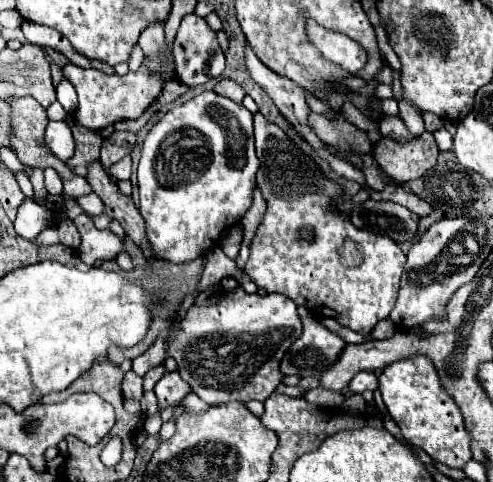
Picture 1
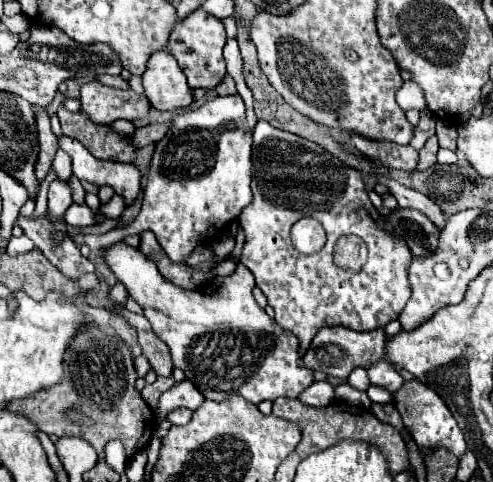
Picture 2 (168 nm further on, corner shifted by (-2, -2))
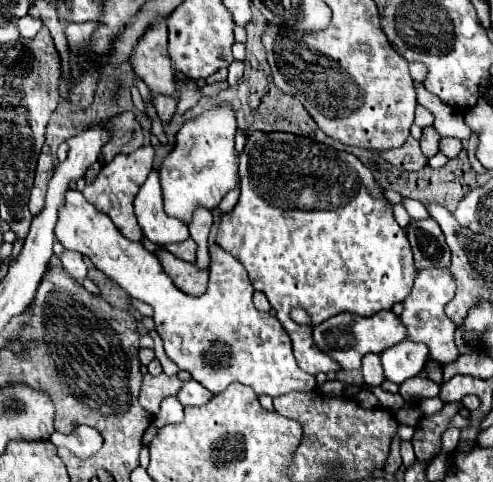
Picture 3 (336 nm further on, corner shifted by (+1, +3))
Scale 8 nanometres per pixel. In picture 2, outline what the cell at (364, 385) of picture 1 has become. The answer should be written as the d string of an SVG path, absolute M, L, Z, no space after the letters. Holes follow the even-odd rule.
M376 362L374 366L370 366L368 368L368 378L370 378L372 386L386 388L388 392L396 392L404 382L400 372L388 362Z

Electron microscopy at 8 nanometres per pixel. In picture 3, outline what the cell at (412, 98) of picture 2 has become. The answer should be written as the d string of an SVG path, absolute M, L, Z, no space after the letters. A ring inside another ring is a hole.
M415 83L415 89L417 89L417 103L427 107L435 115L435 129L437 129L439 135L455 137L459 141L467 141L469 139L471 129L465 125L461 111L451 111L451 107L447 107L447 103L443 103L443 101L435 99L423 87L423 83Z

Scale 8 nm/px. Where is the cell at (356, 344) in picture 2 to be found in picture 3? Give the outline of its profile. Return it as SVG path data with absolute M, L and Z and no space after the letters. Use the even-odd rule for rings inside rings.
M379 311L373 317L359 317L353 313L339 313L321 325L313 327L313 339L317 347L337 361L343 369L361 369L361 359L365 353L381 353L407 337L407 327L399 323L393 311Z

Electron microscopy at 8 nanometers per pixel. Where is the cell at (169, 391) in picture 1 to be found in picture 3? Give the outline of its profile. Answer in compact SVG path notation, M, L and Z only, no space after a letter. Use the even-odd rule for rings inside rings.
M193 379L183 385L183 389L177 393L177 399L183 405L205 405L213 397L211 391L207 391L203 385L195 383Z

